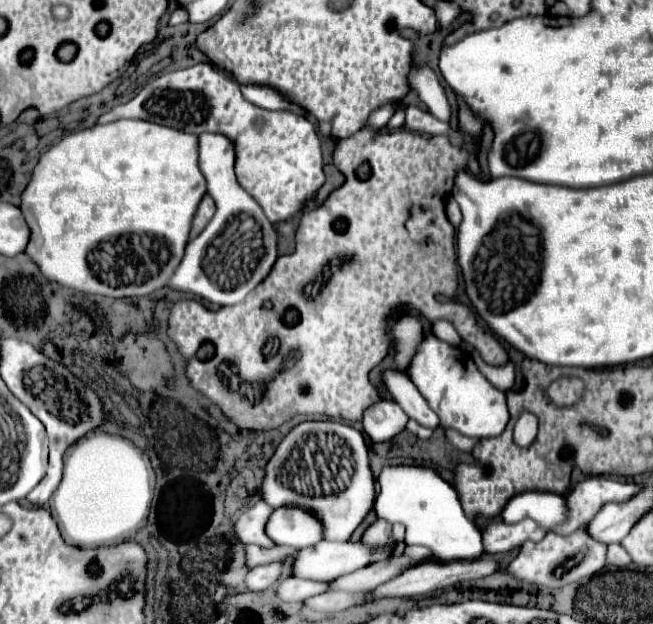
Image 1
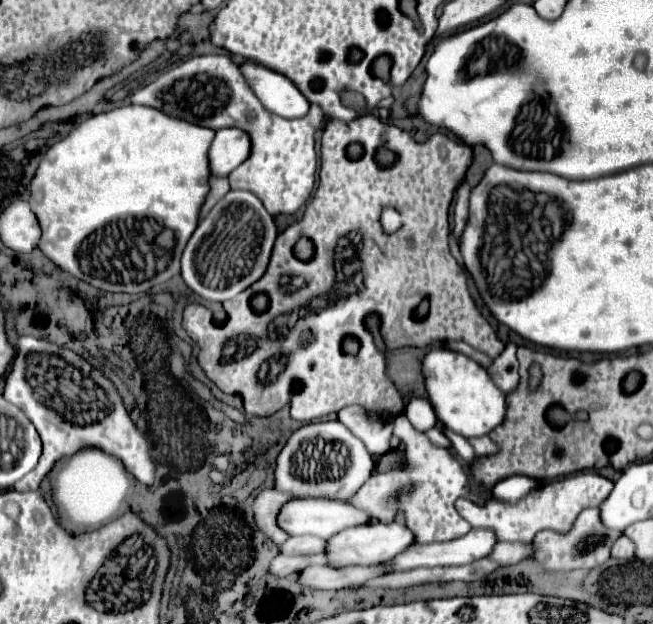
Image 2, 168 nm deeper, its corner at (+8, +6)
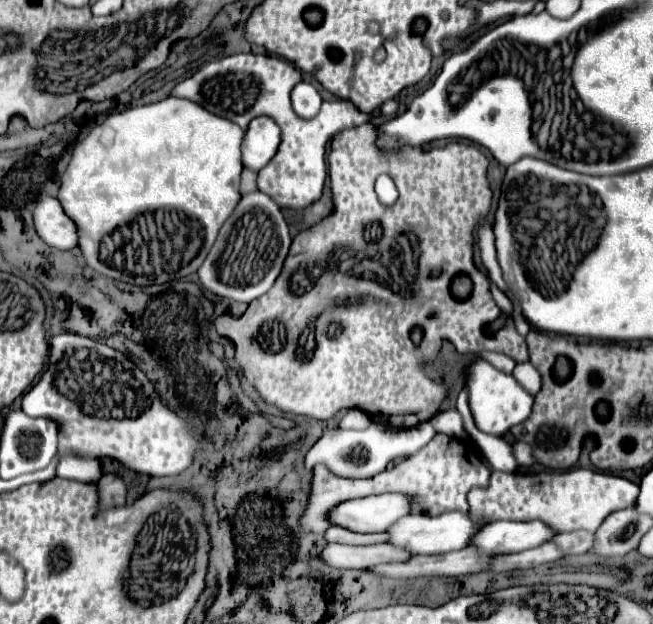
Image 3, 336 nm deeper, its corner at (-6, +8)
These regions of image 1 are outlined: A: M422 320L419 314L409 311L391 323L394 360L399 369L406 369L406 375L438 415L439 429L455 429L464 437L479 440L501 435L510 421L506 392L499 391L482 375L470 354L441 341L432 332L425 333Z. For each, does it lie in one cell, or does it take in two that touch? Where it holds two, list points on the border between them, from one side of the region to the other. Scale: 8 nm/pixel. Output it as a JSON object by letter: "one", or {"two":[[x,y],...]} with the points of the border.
{"A":{"two":[[425,333],[415,351],[406,368]]}}

